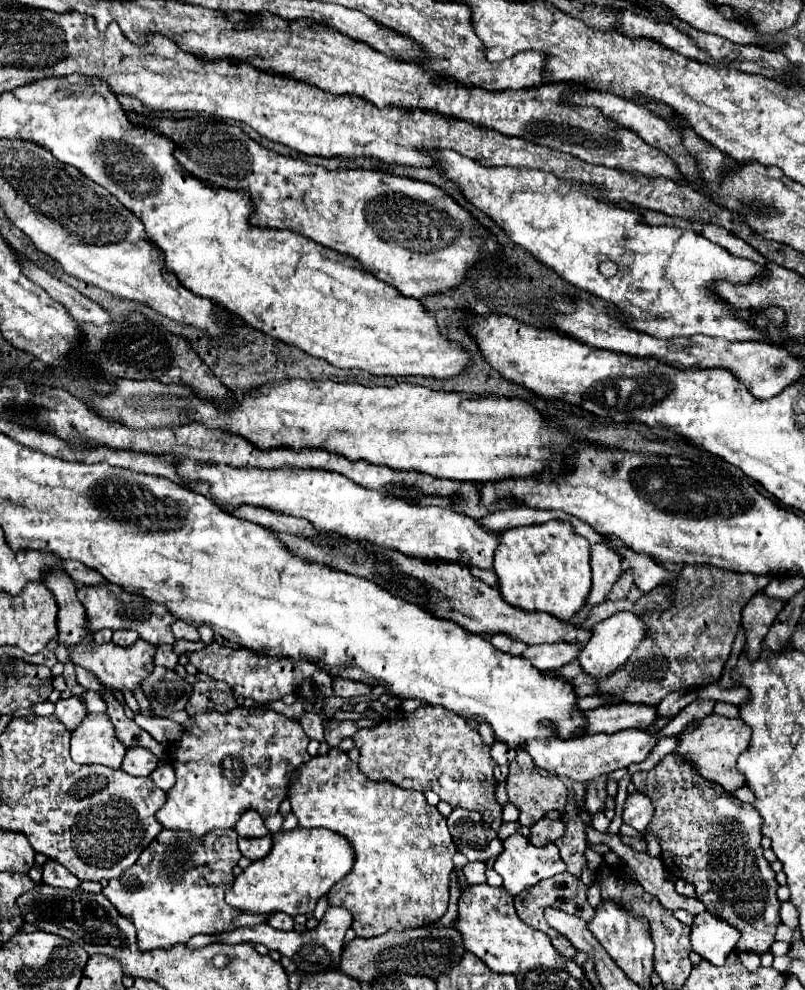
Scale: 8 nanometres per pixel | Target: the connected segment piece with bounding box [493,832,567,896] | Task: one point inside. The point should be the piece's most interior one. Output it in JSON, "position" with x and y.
{"position":[521,864]}

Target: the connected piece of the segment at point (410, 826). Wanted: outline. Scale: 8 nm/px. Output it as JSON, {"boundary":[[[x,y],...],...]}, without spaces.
{"boundary":[[[331,748],[325,756],[315,756],[311,758],[305,766],[297,768],[293,780],[289,780],[289,786],[287,786],[287,792],[289,792],[289,802],[291,802],[291,812],[297,816],[299,820],[299,826],[301,828],[327,828],[331,832],[337,832],[341,834],[343,838],[349,840],[353,852],[355,852],[355,864],[351,868],[351,872],[339,880],[331,890],[329,890],[329,904],[331,906],[343,906],[347,908],[351,914],[353,914],[353,930],[357,934],[357,938],[375,938],[375,936],[381,936],[389,930],[407,930],[407,928],[419,928],[423,924],[431,924],[435,920],[439,920],[445,912],[447,912],[447,902],[449,902],[449,876],[453,872],[453,854],[457,852],[457,846],[447,830],[447,820],[439,814],[439,810],[435,806],[429,806],[423,792],[417,792],[417,790],[403,790],[399,786],[395,786],[393,782],[371,782],[365,774],[361,774],[361,770],[357,768],[355,762],[349,760],[347,752],[339,750],[339,748]]]}

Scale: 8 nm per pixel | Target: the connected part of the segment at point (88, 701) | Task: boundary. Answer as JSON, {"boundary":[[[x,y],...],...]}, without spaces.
{"boundary":[[[83,692],[79,696],[79,700],[83,700],[87,712],[103,712],[105,710],[105,704],[97,692]]]}

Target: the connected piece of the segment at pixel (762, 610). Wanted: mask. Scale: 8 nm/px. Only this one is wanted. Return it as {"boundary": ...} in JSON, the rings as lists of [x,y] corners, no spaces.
{"boundary":[[[757,592],[751,602],[743,610],[743,628],[747,638],[747,656],[749,660],[757,660],[761,654],[761,642],[769,632],[775,616],[785,606],[779,598],[769,598],[763,592]]]}

